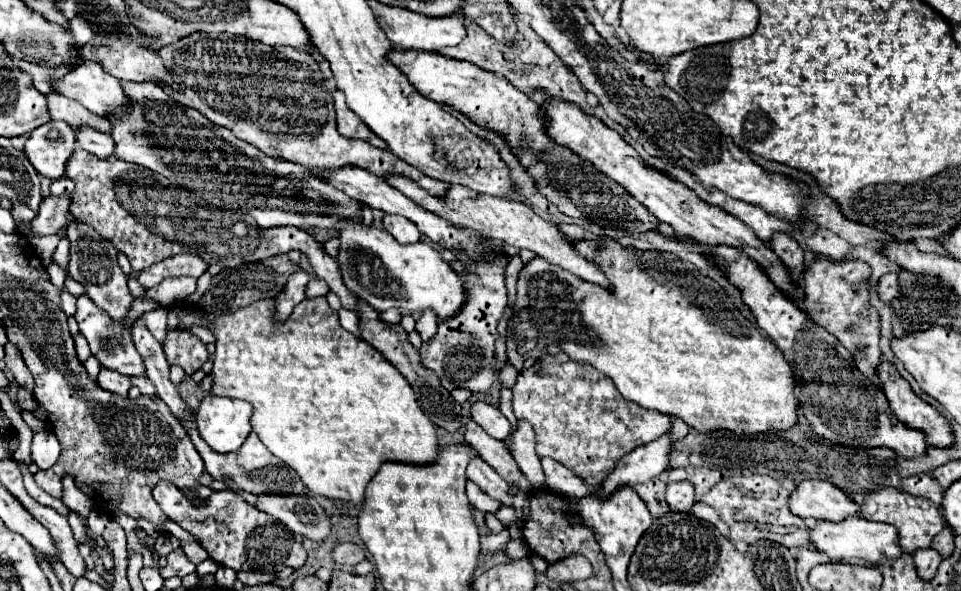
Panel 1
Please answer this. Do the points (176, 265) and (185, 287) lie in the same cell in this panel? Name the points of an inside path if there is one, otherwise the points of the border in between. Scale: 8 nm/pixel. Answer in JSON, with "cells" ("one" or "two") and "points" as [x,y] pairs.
{"cells":"two","points":[[147,289],[153,286],[158,286],[163,280],[176,277],[193,277],[198,279]]}

